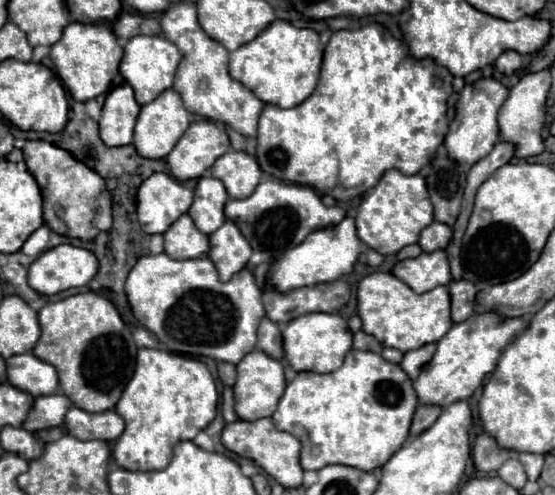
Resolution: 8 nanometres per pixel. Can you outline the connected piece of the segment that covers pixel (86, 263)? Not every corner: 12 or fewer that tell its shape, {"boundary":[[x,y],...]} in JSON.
{"boundary":[[59,245],[29,267],[29,285],[57,295],[97,273],[91,251]]}

